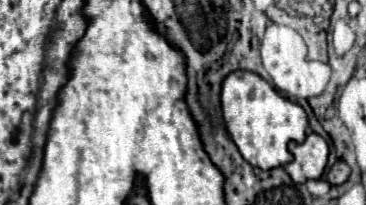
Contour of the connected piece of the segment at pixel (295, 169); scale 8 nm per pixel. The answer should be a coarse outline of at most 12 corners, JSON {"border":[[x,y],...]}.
{"border":[[318,134],[290,142],[294,160],[284,166],[296,184],[318,180],[328,144]]}

